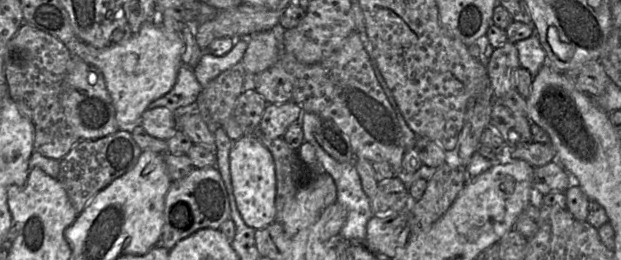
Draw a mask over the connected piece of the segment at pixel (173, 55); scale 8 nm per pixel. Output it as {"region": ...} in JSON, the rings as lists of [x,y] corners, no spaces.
{"region":[[[158,18],[145,22],[139,32],[124,43],[110,44],[98,49],[75,39],[65,46],[72,58],[80,59],[100,70],[115,108],[119,130],[129,132],[136,125],[140,125],[142,114],[148,109],[149,104],[173,88],[182,65],[181,41],[174,33],[165,33],[158,24]]]}

